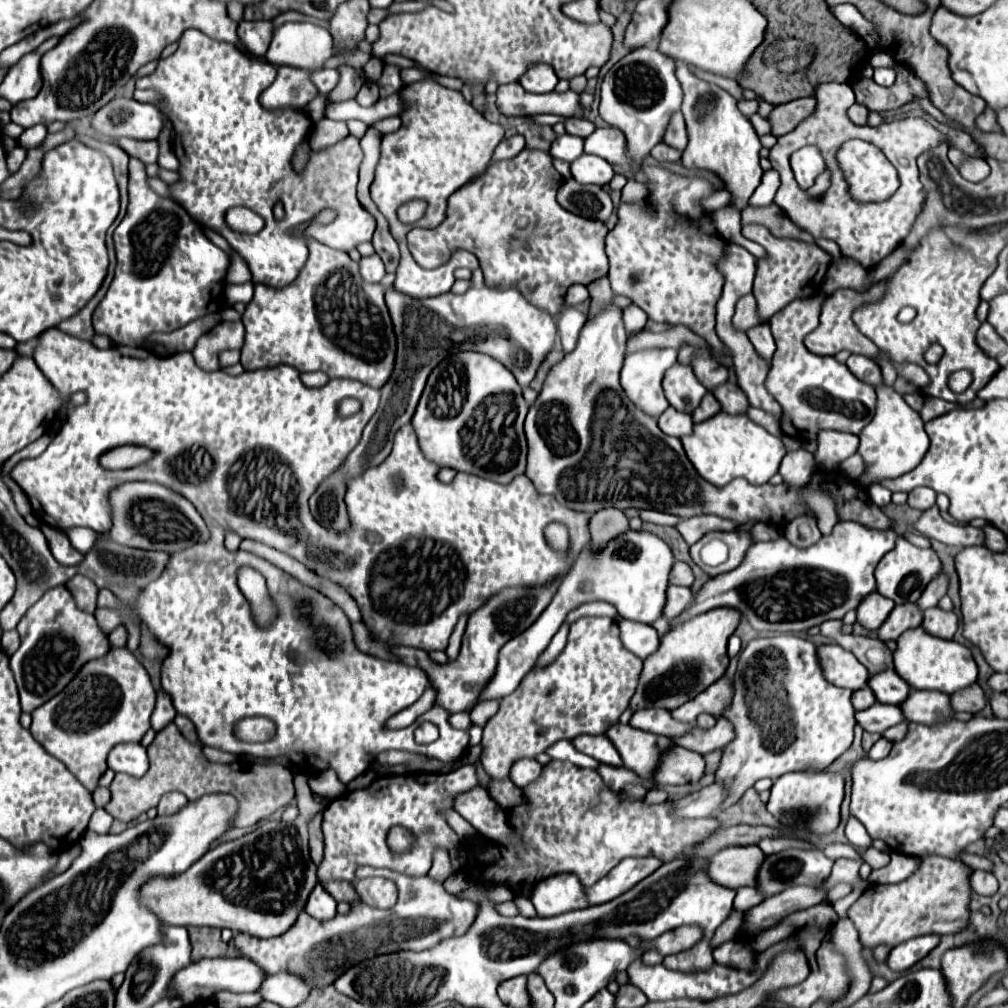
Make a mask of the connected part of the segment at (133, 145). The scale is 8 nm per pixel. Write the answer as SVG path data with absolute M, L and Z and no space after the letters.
M116 139L116 143L130 155L130 157L136 157L144 163L156 163L158 159L158 153L160 153L160 147L158 147L158 141L138 141L138 139Z

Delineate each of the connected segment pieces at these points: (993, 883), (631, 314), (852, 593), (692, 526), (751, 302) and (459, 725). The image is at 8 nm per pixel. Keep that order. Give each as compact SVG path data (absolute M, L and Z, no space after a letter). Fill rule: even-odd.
M980 869L970 875L970 885L980 895L994 895L998 891L998 879L992 873Z
M630 305L630 307L624 309L624 321L626 321L626 331L628 331L628 335L630 335L630 333L636 335L638 331L644 329L648 317L646 317L646 313L644 313L638 305Z
M838 521L830 535L824 535L806 549L790 545L786 537L758 541L748 549L738 569L712 577L702 591L696 593L694 605L670 625L714 607L732 607L740 611L756 631L798 633L828 619L842 619L876 589L874 569L884 553L894 547L896 537L898 535L890 529L878 531L854 521Z
M698 515L698 517L684 519L682 523L676 525L676 529L686 539L688 545L694 545L704 533L708 533L708 531L736 531L738 523L718 517L718 515Z
M744 295L740 297L738 305L736 305L736 313L732 317L732 325L734 329L738 331L748 331L750 327L756 327L756 325L762 325L766 321L762 321L758 317L758 307L756 307L756 299L754 295Z
M466 711L452 714L449 718L449 721L452 727L456 729L466 730L472 725L469 712Z

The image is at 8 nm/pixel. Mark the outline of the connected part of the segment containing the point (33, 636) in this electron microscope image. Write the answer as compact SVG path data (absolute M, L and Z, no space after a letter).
M64 585L48 589L42 599L26 611L16 631L20 633L20 647L10 655L10 669L18 685L22 711L26 713L32 713L58 695L88 661L100 659L110 651L108 635L104 635L96 617L78 609Z

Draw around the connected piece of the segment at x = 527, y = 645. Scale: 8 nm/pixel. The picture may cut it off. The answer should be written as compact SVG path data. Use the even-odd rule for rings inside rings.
M628 531L620 535L614 543L608 543L604 551L590 551L588 547L580 553L570 573L558 585L558 591L552 603L542 611L538 621L534 621L524 633L510 639L498 657L498 669L492 681L486 685L482 699L496 699L506 697L524 679L524 675L532 669L536 657L546 649L552 635L564 623L568 611L576 609L588 601L608 601L612 603L624 619L652 625L656 619L662 617L666 605L666 591L668 591L668 577L674 565L674 555L670 547L656 535L646 531Z

